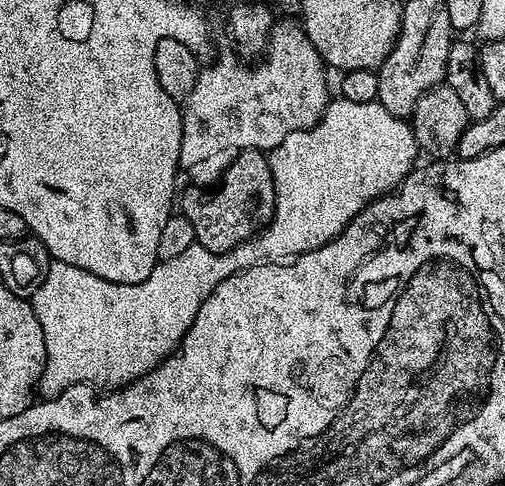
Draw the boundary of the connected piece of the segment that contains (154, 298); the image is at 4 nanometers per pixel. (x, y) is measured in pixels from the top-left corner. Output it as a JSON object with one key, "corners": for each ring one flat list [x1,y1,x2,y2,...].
{"corners":[[332,99,317,125,294,131,294,135,286,135,286,139,282,139,282,143,268,153,274,175,276,213,271,223,246,243,225,253,210,253,206,247,191,245,182,251,182,255,160,261,150,275,142,279,142,283,133,285,119,285,98,275,90,275,90,271,70,267,70,263,52,261,42,287,38,287,30,299,34,315,38,315,38,323,42,323,46,341,46,363,39,396,44,399,57,397,75,385,91,385,111,391,137,381,163,363,180,346,180,340,194,323,194,315,198,315,198,307,202,307,218,283,230,279,230,275,241,273,243,269,284,263,330,243,370,202,377,201,404,182,417,164,416,153,418,146,411,124,405,118,390,115,390,111,386,111,379,101,350,103]]}

